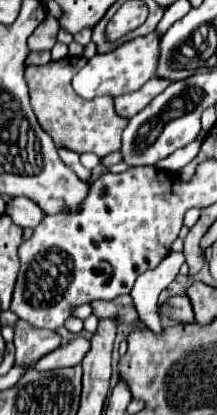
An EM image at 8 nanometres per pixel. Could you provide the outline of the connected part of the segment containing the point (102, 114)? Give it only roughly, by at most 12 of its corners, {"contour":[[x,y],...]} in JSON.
{"contour":[[84,58],[28,66],[40,126],[78,154],[120,150],[126,118],[110,96],[84,100]]}

